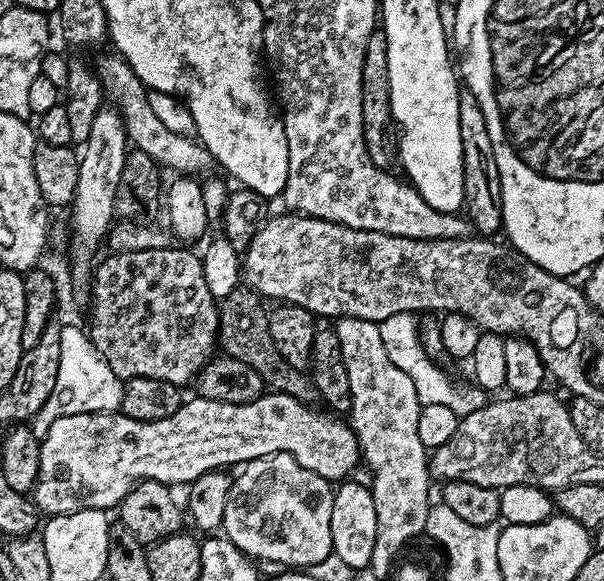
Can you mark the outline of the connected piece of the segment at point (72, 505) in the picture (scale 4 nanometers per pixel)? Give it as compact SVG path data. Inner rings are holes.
M272 391L271 393L259 395L257 399L249 403L223 403L222 401L210 401L209 399L192 397L189 403L188 400L181 402L178 413L172 414L171 417L162 417L162 421L134 421L134 417L126 417L116 411L91 411L90 413L74 413L66 417L58 417L58 421L54 421L54 425L50 425L46 437L40 441L40 469L38 471L38 481L34 488L34 502L37 508L48 517L74 513L82 509L98 509L99 511L107 512L109 510L108 507L112 507L112 509L119 508L120 503L126 498L128 492L141 479L153 479L159 483L167 483L169 485L177 485L176 483L190 485L208 471L231 468L231 463L245 465L251 462L252 459L282 453L289 454L298 465L312 470L319 477L326 478L329 481L347 480L351 476L352 470L361 462L360 442L357 441L356 434L352 432L351 426L345 420L344 423L340 420L343 418L337 417L327 410L324 410L324 412L315 411L316 409L315 406L298 401L294 397Z

